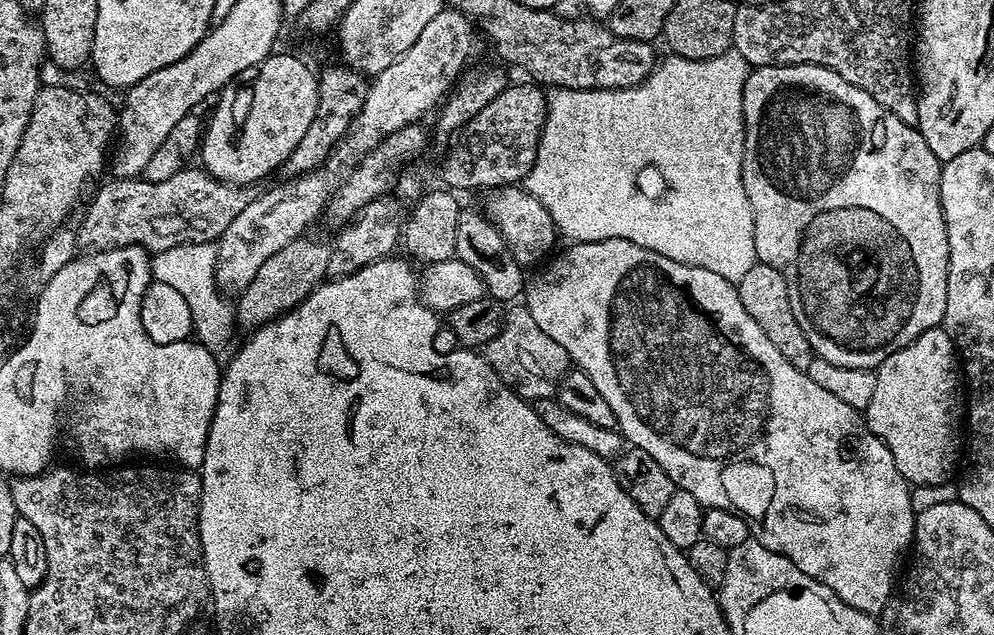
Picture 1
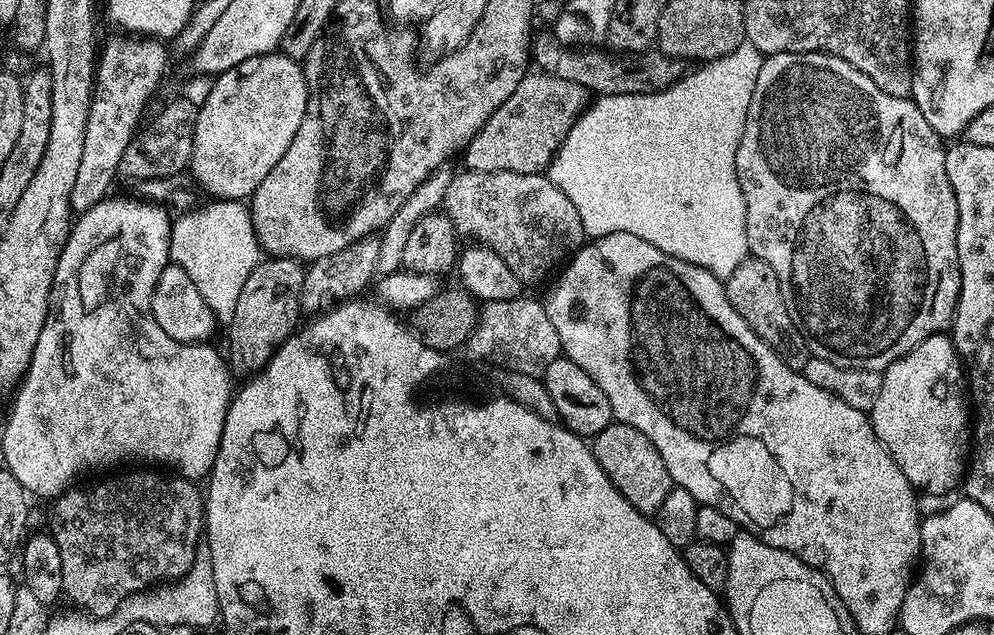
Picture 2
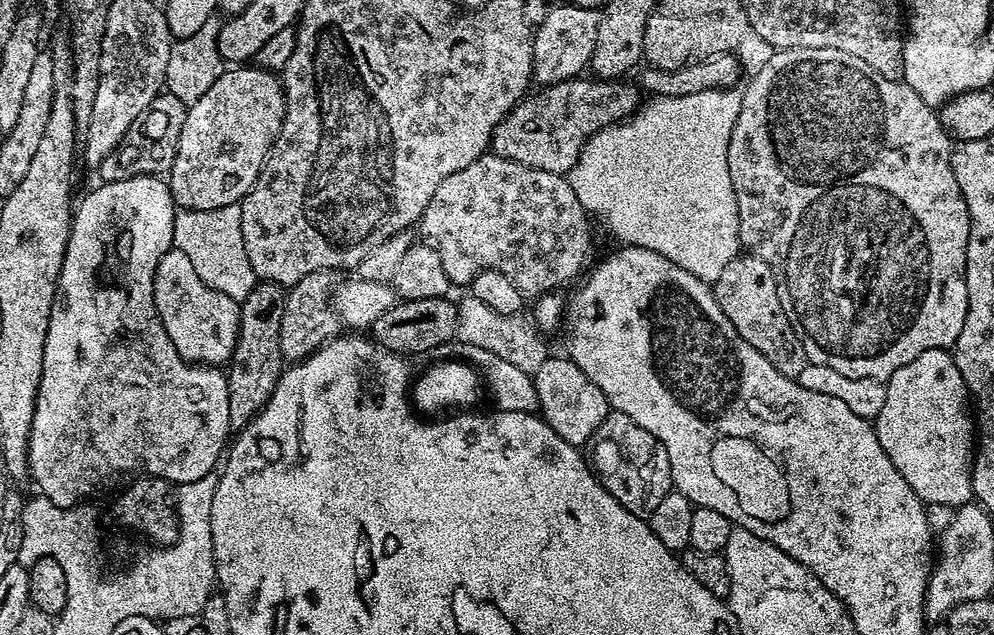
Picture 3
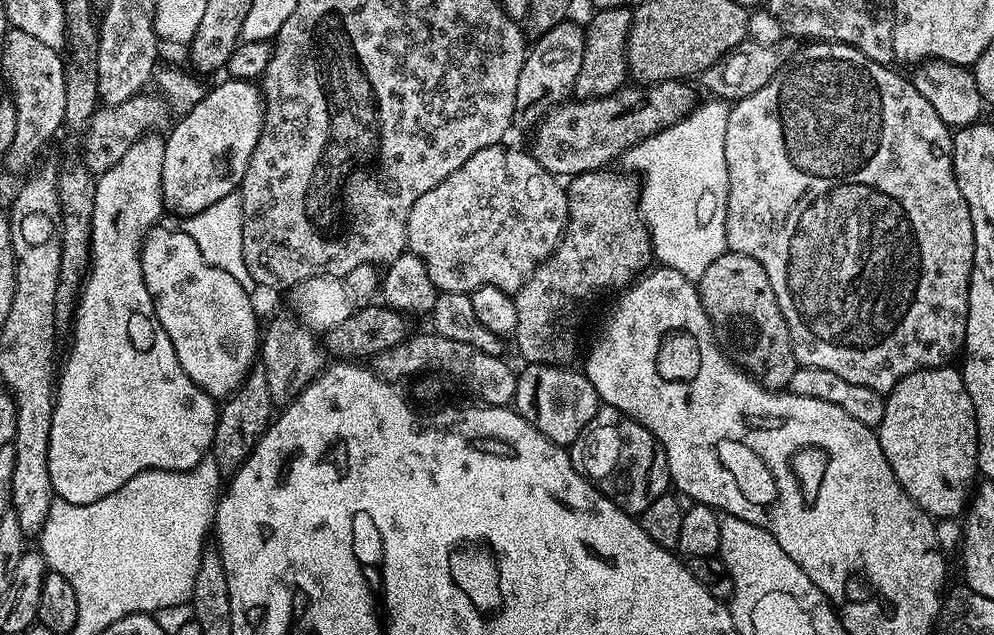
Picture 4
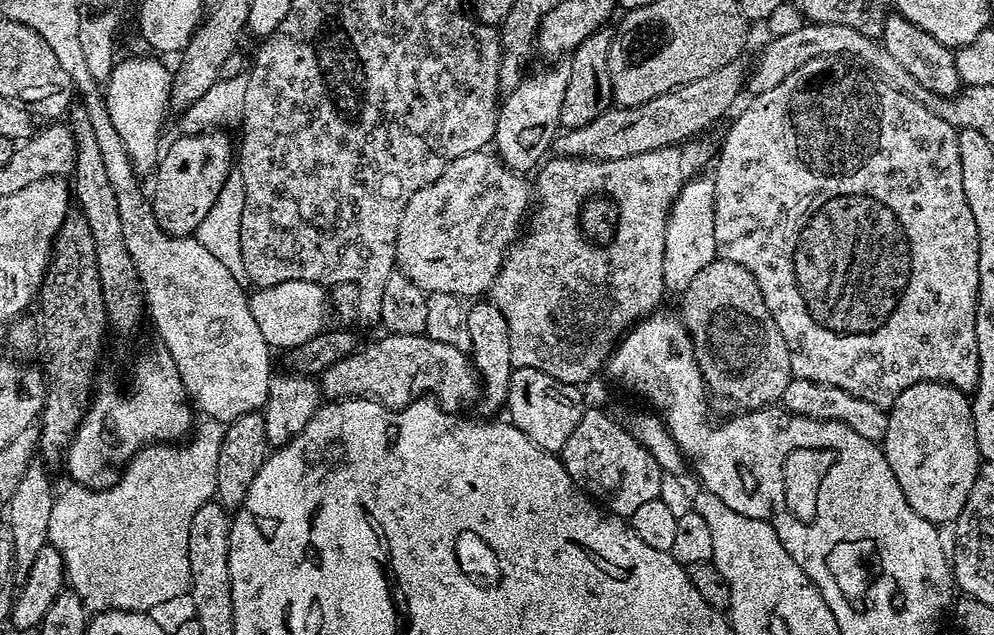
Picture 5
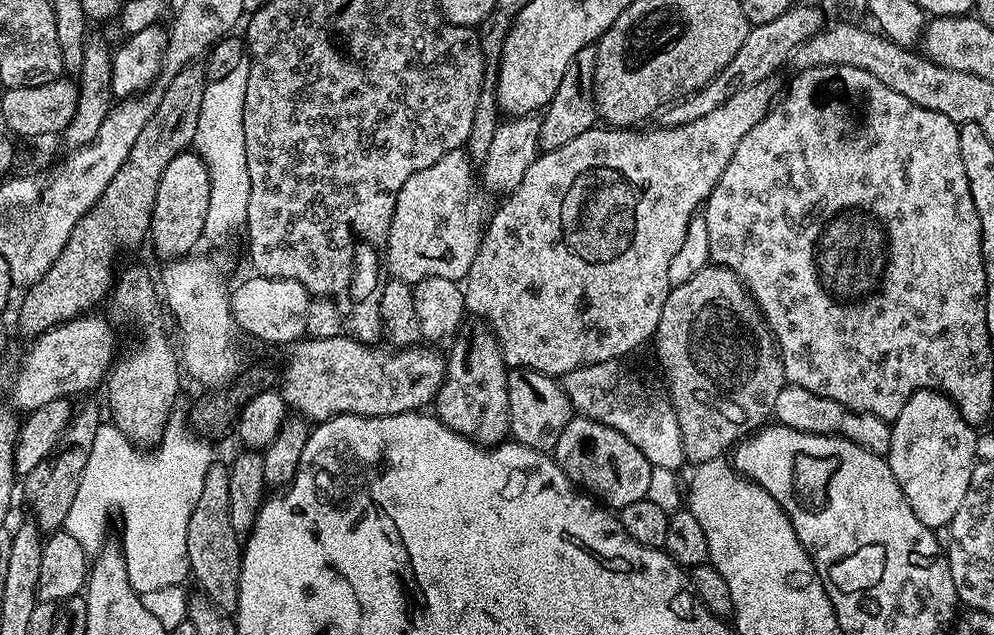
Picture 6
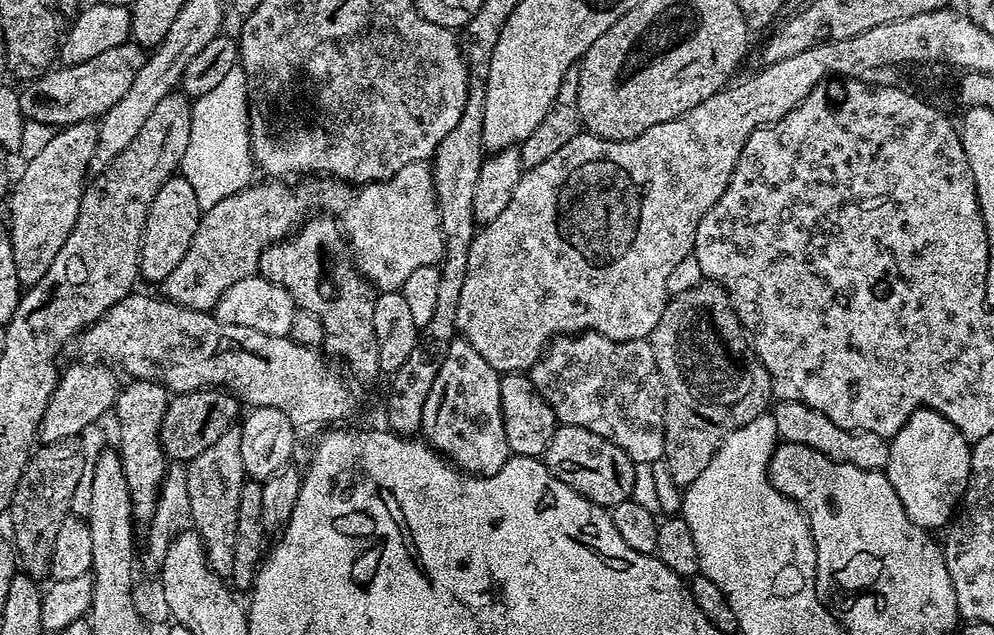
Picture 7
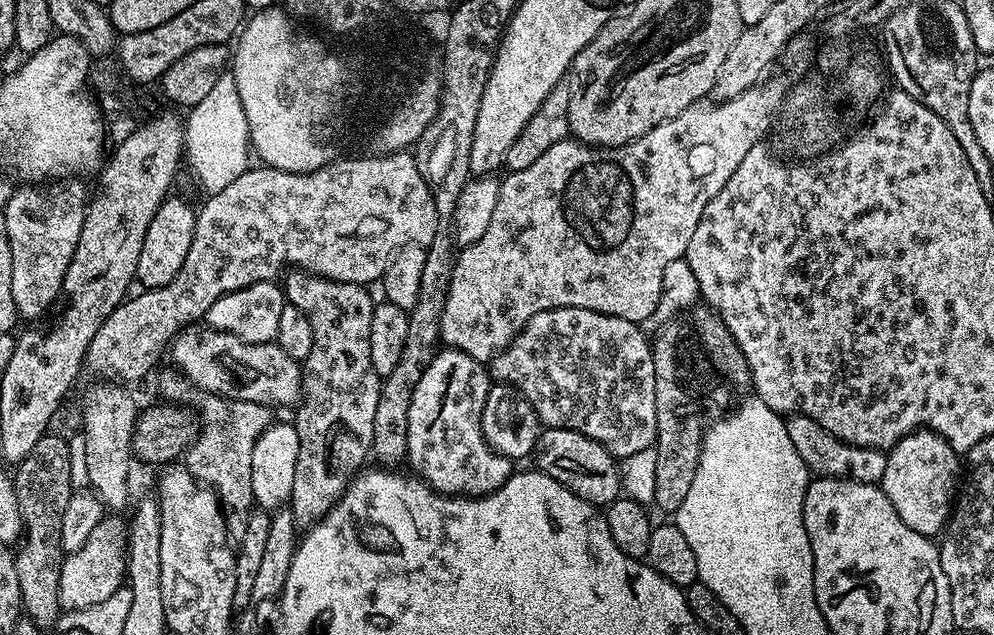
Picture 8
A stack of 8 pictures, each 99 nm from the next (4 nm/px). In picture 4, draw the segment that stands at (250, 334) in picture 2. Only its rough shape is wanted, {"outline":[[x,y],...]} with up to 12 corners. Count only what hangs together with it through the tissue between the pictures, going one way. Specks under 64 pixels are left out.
{"outline":[[263,367],[218,408],[210,456],[239,470],[274,416]]}

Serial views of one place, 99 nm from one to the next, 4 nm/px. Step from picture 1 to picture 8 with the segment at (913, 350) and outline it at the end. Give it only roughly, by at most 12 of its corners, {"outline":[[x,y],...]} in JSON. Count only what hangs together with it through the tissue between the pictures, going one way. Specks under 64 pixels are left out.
{"outline":[[936,432],[888,452],[883,488],[910,530],[936,538],[962,460]]}

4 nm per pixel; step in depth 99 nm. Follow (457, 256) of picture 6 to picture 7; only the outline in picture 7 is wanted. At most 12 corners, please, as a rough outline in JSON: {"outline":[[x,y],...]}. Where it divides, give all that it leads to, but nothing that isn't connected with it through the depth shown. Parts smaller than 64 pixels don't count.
{"outline":[[425,161],[252,182],[202,212],[163,299],[212,312],[317,210],[380,292],[444,259]]}

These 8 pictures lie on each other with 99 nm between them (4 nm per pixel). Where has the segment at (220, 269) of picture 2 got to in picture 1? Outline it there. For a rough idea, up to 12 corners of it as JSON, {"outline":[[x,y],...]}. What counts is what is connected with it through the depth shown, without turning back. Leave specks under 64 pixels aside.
{"outline":[[175,244],[153,280],[186,298],[195,339],[213,354],[238,332],[218,287],[218,248]]}

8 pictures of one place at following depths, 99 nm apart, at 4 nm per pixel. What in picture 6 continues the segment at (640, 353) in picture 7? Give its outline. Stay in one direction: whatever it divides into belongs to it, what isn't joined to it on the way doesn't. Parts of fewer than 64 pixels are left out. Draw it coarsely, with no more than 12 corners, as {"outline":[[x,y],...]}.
{"outline":[[617,358],[562,377],[581,416],[685,467],[665,385]]}

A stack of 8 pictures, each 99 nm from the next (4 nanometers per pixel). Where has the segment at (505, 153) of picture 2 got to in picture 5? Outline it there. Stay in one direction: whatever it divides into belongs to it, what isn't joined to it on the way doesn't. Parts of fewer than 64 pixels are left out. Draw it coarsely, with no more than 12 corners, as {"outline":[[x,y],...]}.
{"outline":[[727,64],[638,106],[561,131],[561,156],[613,160],[682,144],[746,84]]}

